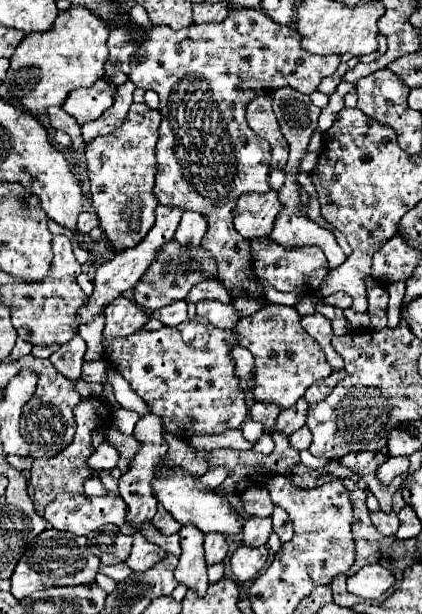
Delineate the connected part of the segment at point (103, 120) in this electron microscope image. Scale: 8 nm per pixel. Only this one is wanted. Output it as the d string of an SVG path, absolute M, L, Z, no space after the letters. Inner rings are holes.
M128 80L126 84L118 86L118 96L114 100L114 106L110 106L98 120L88 122L82 126L82 138L84 142L92 142L98 136L106 136L112 130L116 130L128 114L128 108L132 104L132 92L136 90L136 86Z

